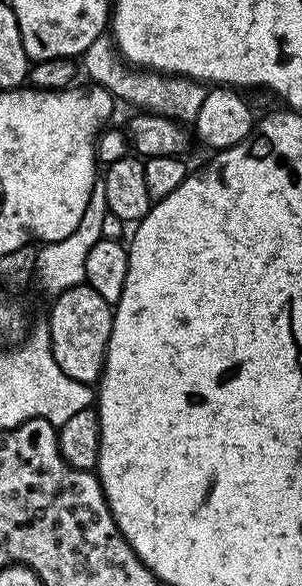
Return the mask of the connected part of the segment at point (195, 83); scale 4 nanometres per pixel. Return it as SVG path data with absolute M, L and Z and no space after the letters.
M107 35L99 36L93 44L89 45L89 49L81 57L81 65L82 63L92 78L90 80L96 86L105 88L118 102L125 101L137 106L135 107L137 109L169 116L184 125L194 124L197 114L201 111L201 104L208 93L208 88L198 80L127 66L115 50L114 40Z

